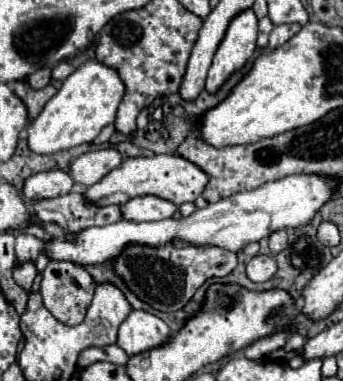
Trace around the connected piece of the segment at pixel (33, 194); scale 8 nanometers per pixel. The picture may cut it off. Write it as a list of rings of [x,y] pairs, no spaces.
[[[52,169],[52,171],[44,171],[28,177],[24,183],[24,195],[32,201],[50,199],[50,197],[70,193],[72,187],[74,187],[74,181],[70,173],[62,169]]]

